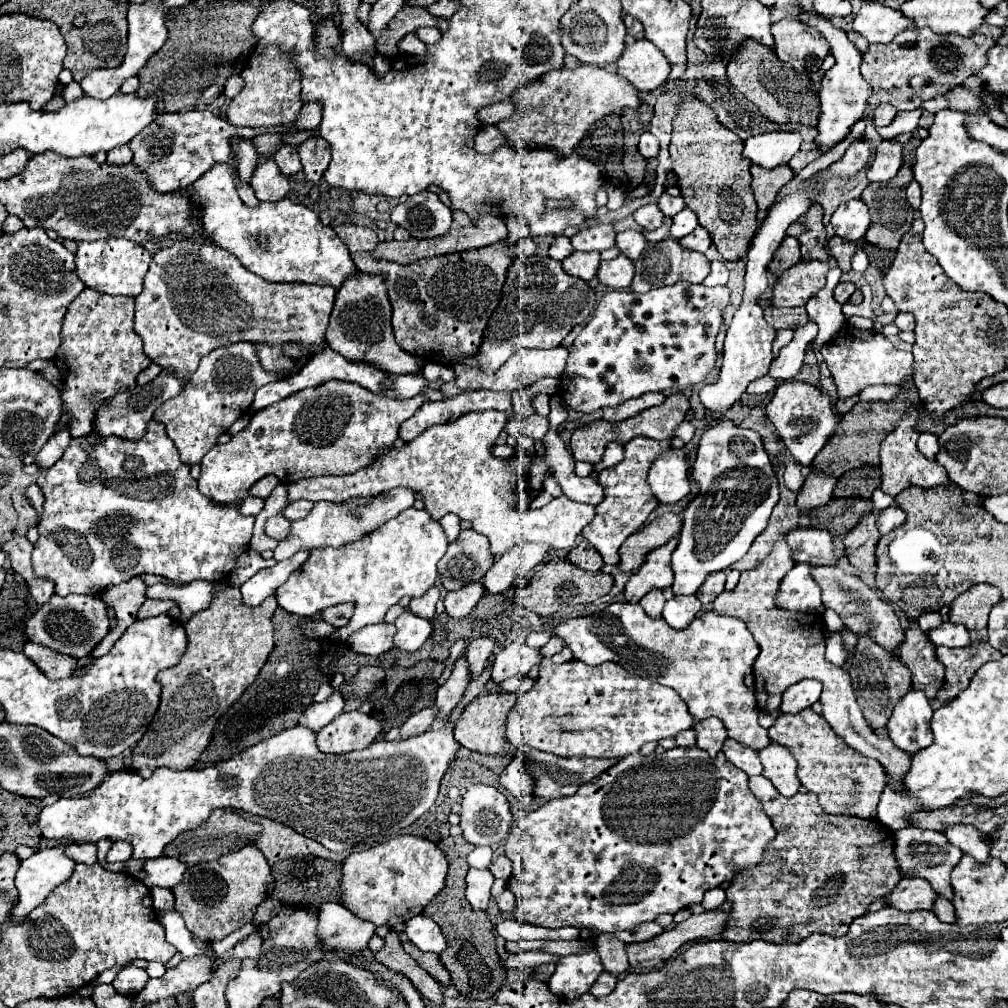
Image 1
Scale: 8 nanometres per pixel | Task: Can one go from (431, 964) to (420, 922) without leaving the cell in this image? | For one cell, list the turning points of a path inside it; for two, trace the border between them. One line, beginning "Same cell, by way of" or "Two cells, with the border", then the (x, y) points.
Two cells, with the border (403, 938), (409, 939), (423, 952), (432, 952), (439, 955)

